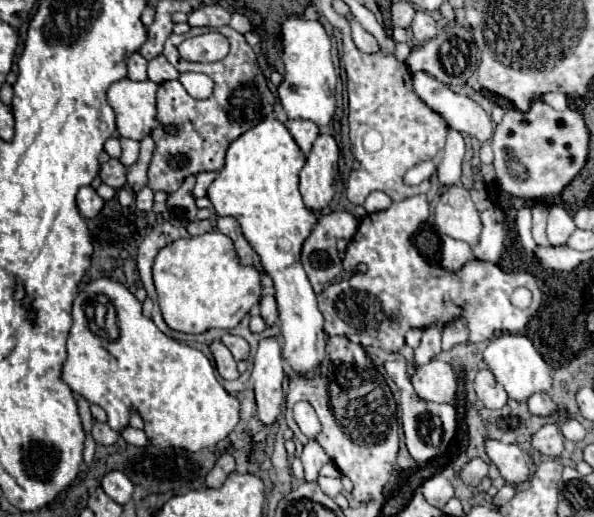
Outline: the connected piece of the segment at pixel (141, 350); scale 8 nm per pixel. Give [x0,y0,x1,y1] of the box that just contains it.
[61,278,241,452]

